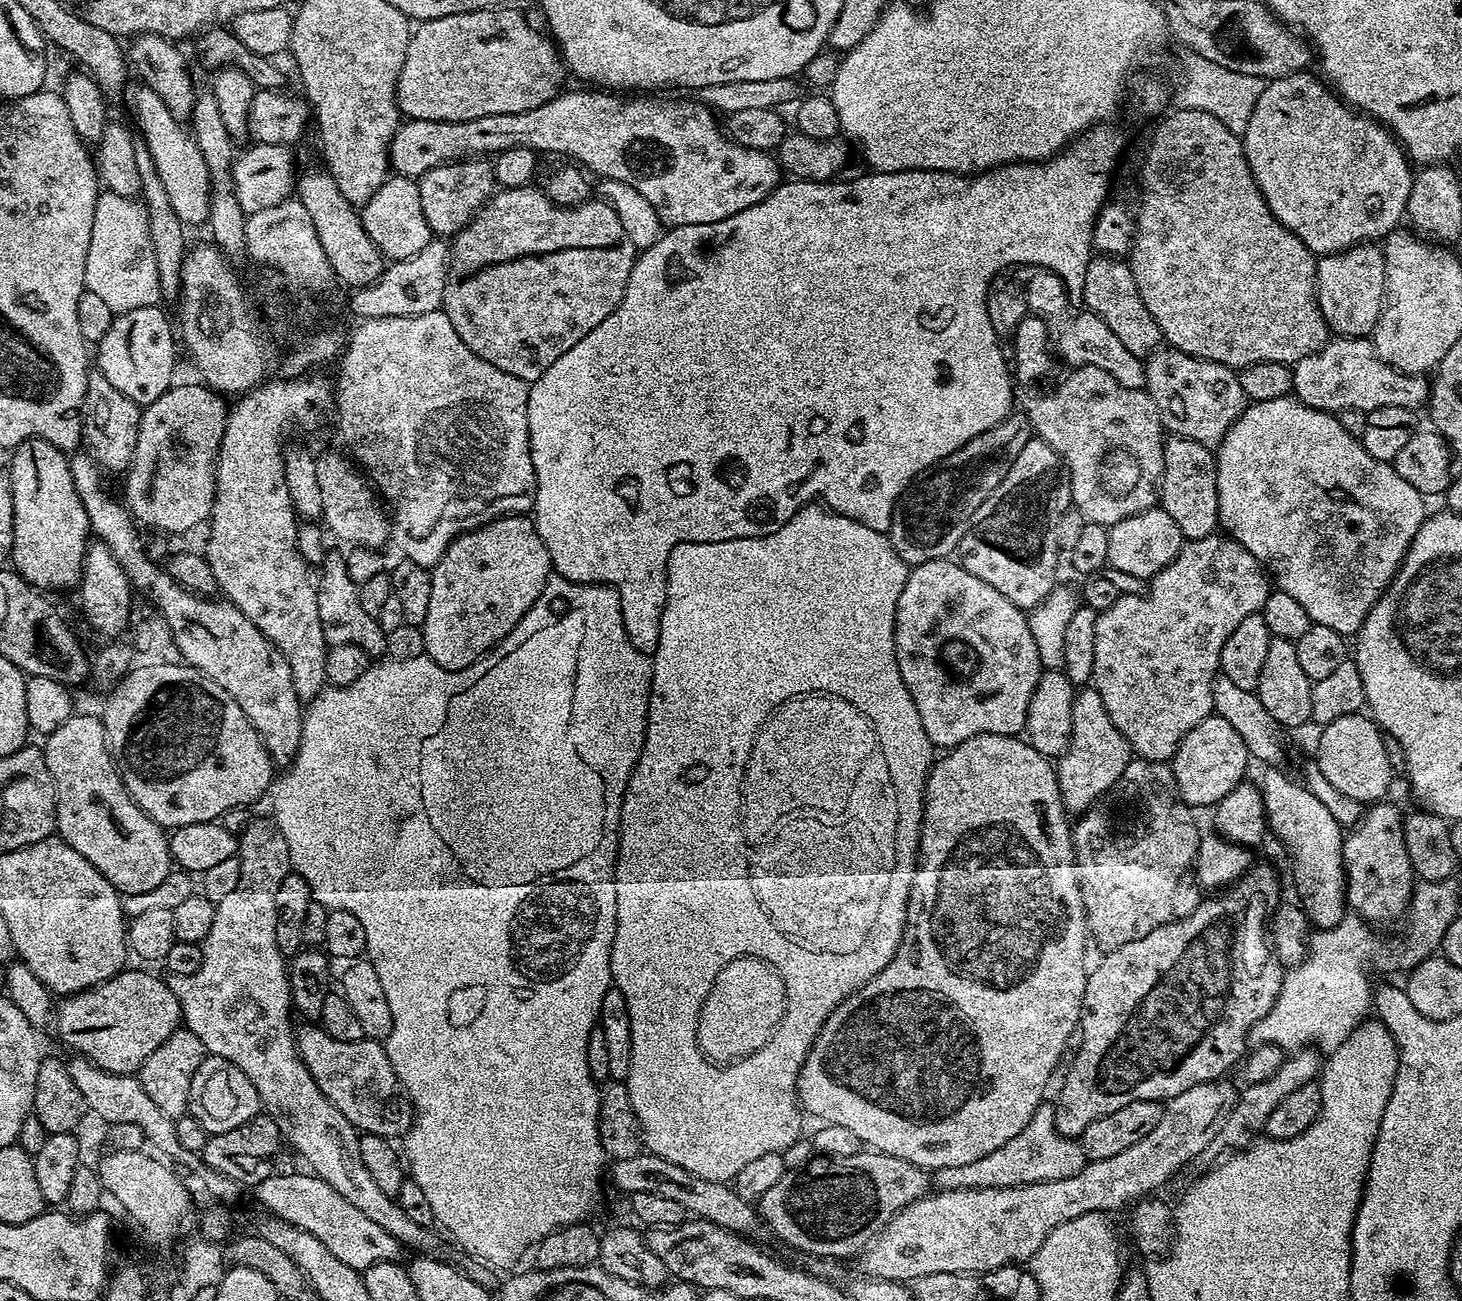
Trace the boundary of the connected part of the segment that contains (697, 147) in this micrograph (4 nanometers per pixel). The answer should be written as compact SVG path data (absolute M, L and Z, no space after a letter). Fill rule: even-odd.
M569 90L561 91L560 95L554 97L553 100L547 100L542 106L534 106L534 110L526 110L522 114L490 114L486 118L478 118L470 122L430 122L429 120L405 119L403 123L401 123L399 130L394 134L394 138L388 147L388 162L391 171L397 176L419 178L439 164L450 164L454 160L476 158L481 154L505 152L514 147L530 148L537 154L543 154L543 152L557 152L560 156L568 156L564 158L571 158L577 165L587 169L589 173L597 172L597 177L605 180L626 182L626 186L634 186L634 190L638 190L649 200L650 206L654 206L654 210L660 216L661 221L668 226L722 222L722 218L730 218L730 214L738 214L742 210L746 210L750 206L762 202L762 198L766 198L782 183L782 169L778 163L777 157L763 152L762 150L743 148L742 145L729 138L722 131L721 125L720 128L716 125L716 119L718 119L717 113L699 99L659 100L659 98L656 97L659 95L656 94L613 94L608 90L592 90L596 92L568 91Z

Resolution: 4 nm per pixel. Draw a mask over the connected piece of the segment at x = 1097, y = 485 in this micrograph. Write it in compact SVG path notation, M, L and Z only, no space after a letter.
M1084 366L1071 369L1069 376L1053 390L1049 396L1040 396L1032 405L1026 409L1029 424L1032 425L1033 433L1039 439L1045 440L1046 443L1055 450L1056 453L1064 460L1064 467L1068 470L1068 476L1071 478L1071 494L1073 507L1077 508L1083 514L1084 519L1091 524L1102 524L1104 527L1111 527L1117 524L1122 518L1132 517L1136 513L1140 513L1144 509L1151 508L1157 501L1157 492L1159 489L1161 474L1164 472L1164 444L1166 436L1164 427L1161 422L1158 408L1154 404L1154 400L1150 398L1145 389L1130 388L1122 386L1112 374L1106 373L1096 366Z

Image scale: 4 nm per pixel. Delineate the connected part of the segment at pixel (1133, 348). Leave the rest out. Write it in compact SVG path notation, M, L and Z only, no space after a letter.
M1103 254L1093 255L1086 266L1086 278L1082 281L1082 304L1087 311L1102 318L1106 326L1110 326L1110 330L1114 330L1114 334L1122 341L1122 346L1130 350L1130 354L1147 358L1161 347L1158 322L1154 322L1150 310L1146 310L1146 302L1142 302L1142 294L1138 294L1134 274L1123 259Z

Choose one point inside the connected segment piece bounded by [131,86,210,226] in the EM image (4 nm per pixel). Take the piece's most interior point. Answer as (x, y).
(183, 170)

